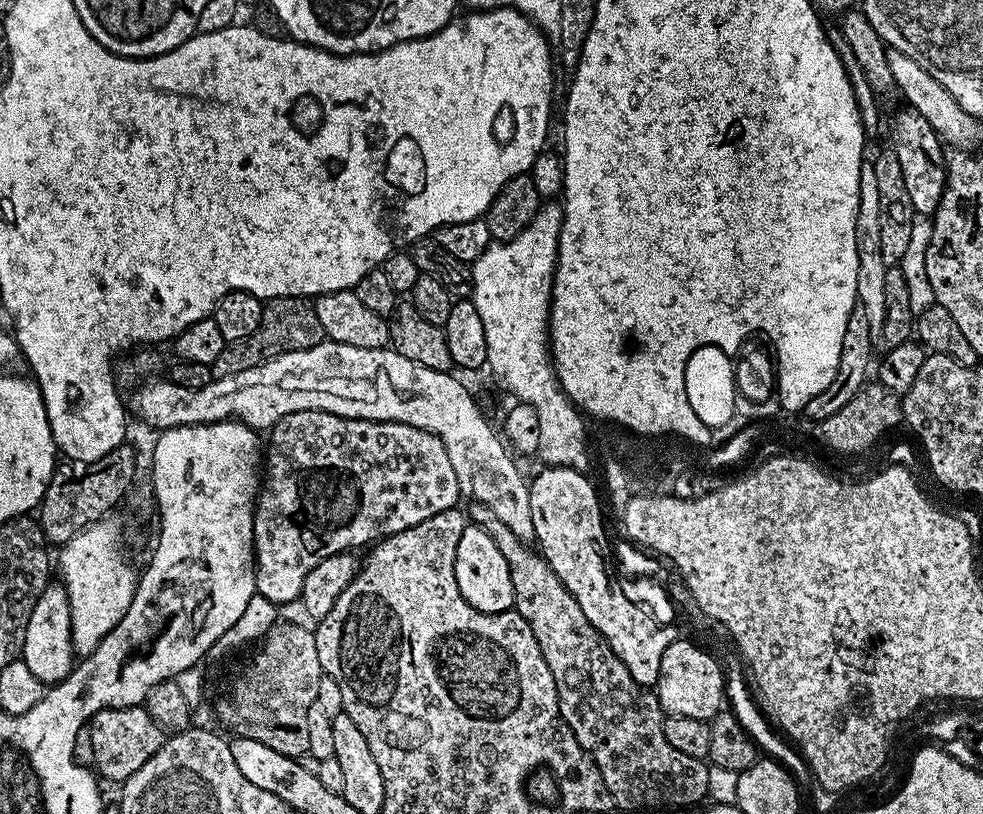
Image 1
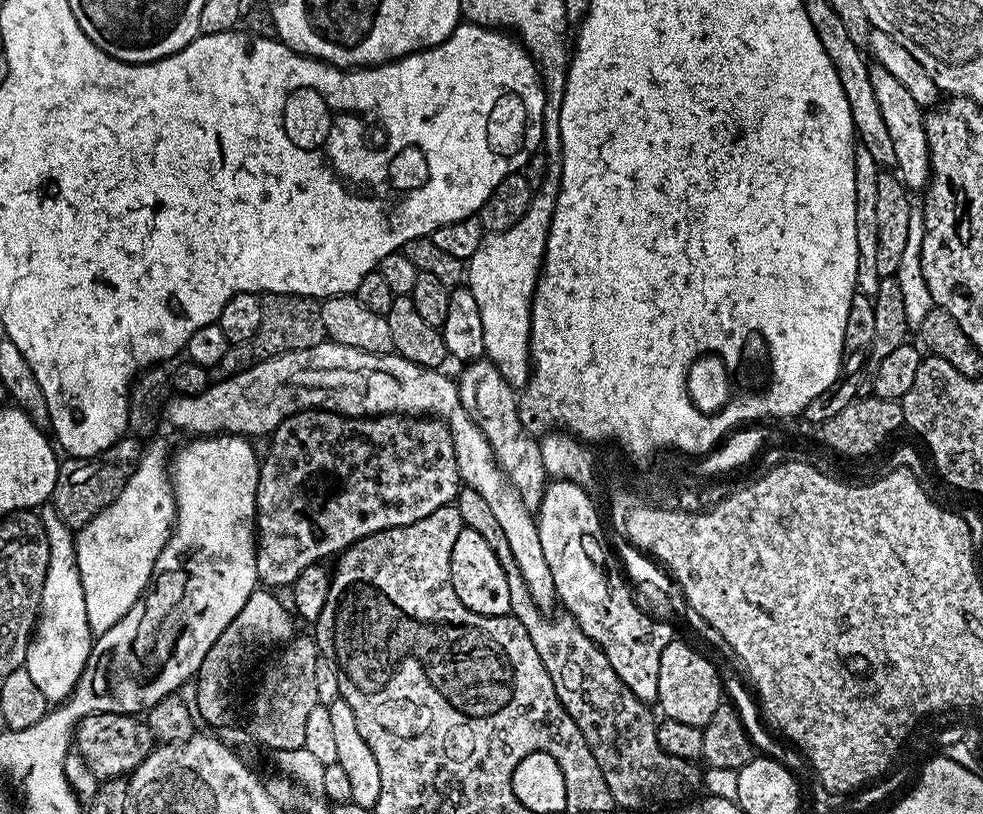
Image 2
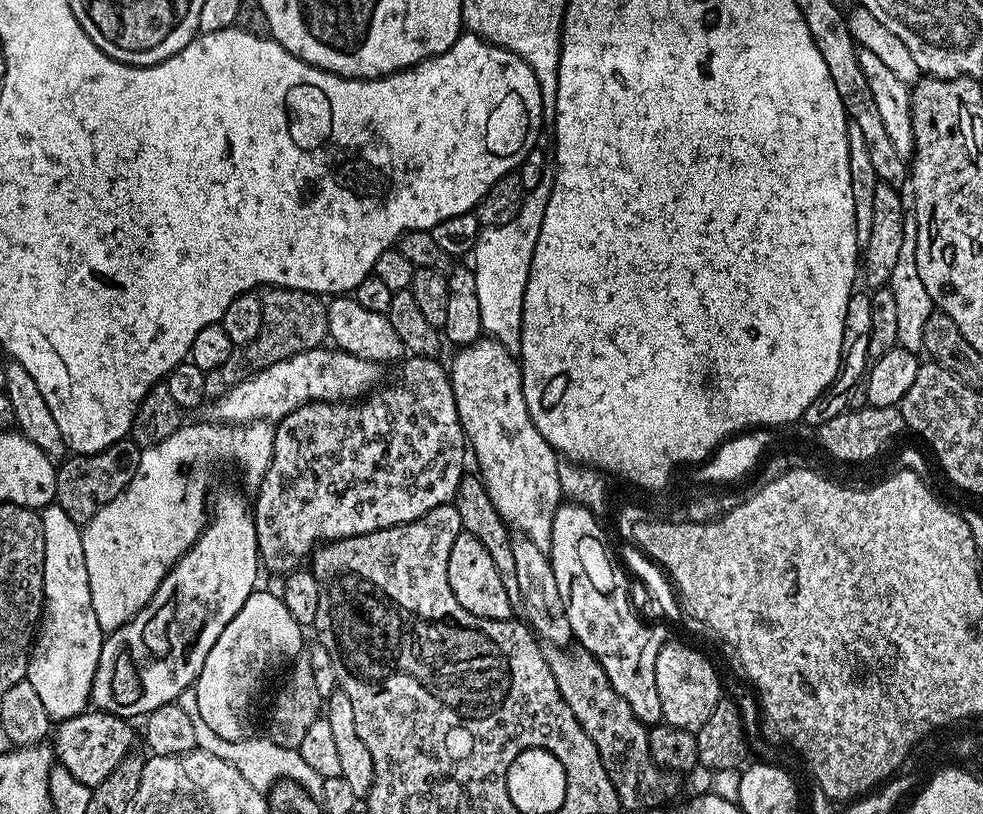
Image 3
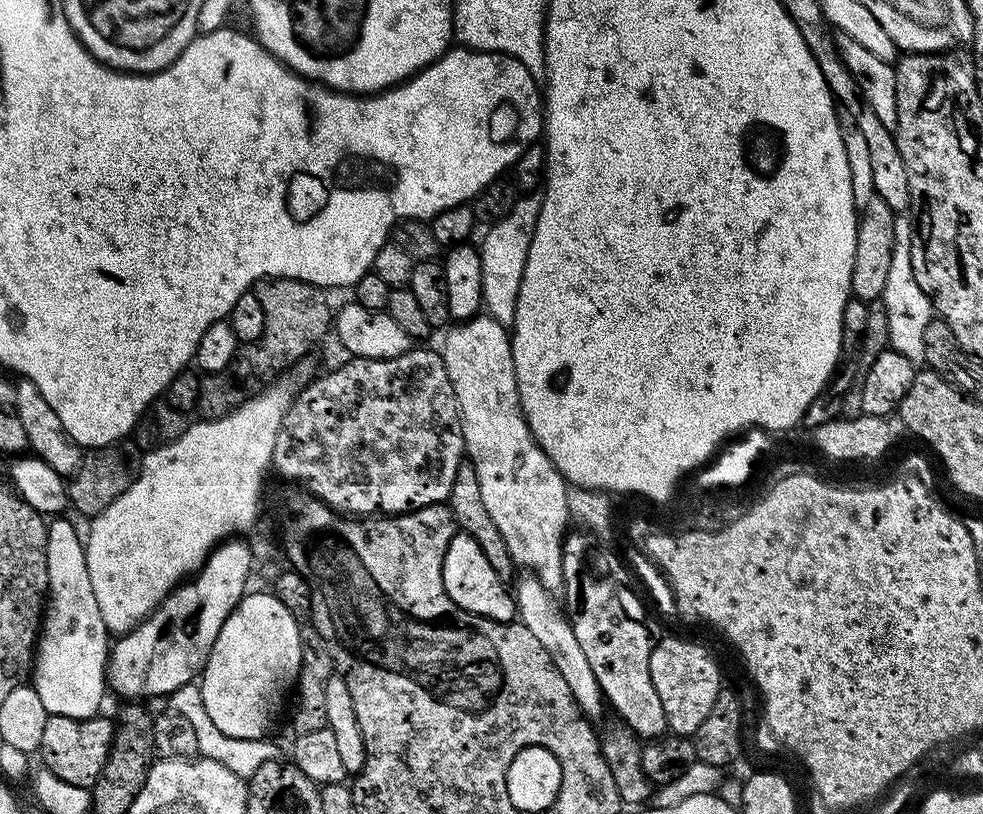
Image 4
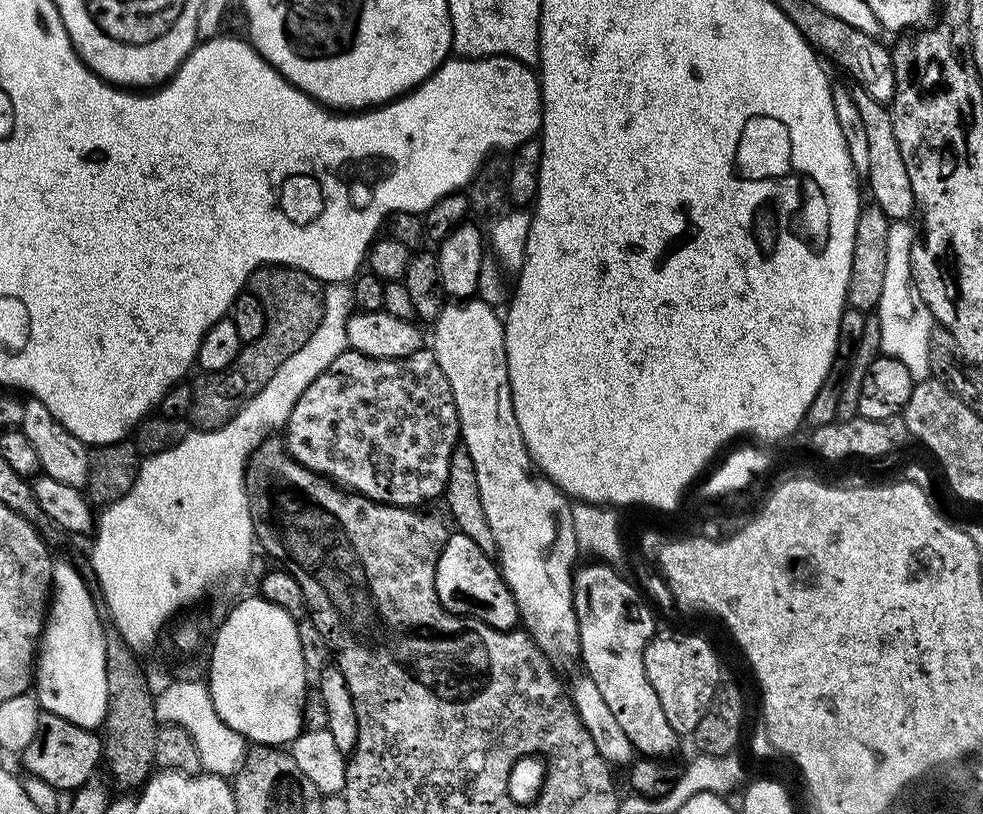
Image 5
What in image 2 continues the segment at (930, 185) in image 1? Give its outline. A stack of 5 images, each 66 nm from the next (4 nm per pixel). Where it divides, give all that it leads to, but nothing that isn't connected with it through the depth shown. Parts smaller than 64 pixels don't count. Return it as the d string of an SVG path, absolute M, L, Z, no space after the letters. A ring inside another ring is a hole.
M873 63L870 67L870 86L874 86L874 98L878 98L878 110L882 110L886 131L890 133L894 145L896 159L894 171L909 193L923 193L932 178L930 150L924 129L925 109L918 102L914 102L910 90L906 90L906 86L902 86L902 82L898 82L898 78L890 74L890 70L886 70L878 63Z

